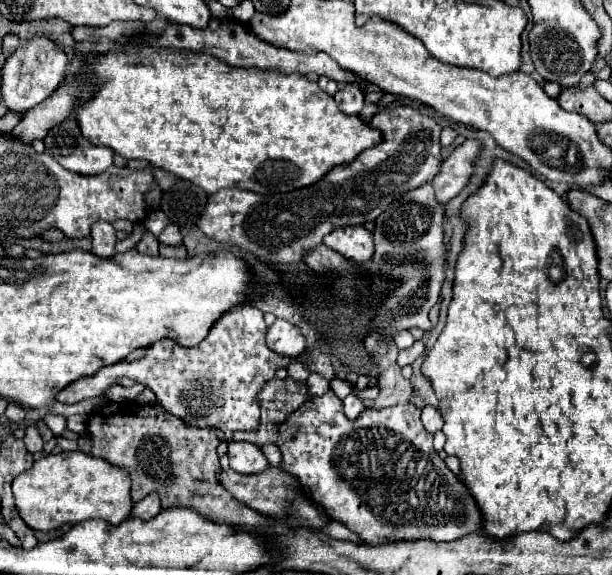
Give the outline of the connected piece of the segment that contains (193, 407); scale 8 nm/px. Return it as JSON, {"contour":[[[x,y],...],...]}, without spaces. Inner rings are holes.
{"contour":[[[238,304],[226,314],[222,314],[208,336],[196,346],[180,346],[172,338],[162,338],[146,350],[146,356],[136,362],[116,362],[104,366],[94,376],[80,378],[60,390],[56,400],[64,404],[74,404],[84,398],[96,398],[106,392],[106,388],[116,386],[122,378],[134,378],[154,390],[156,398],[170,414],[184,418],[192,426],[214,426],[220,428],[228,440],[232,432],[256,432],[260,426],[260,410],[256,404],[256,390],[260,384],[270,380],[280,366],[288,366],[292,358],[284,358],[268,350],[264,342],[266,322],[264,312],[252,304]]]}

